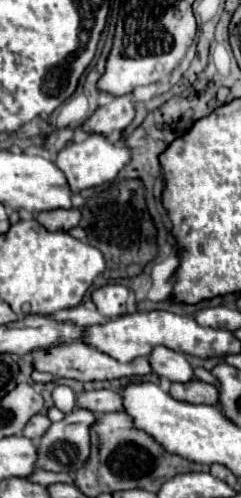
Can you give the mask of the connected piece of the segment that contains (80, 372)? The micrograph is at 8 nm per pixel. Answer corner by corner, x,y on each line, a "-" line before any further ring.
64,341
64,345
54,345
52,349
34,349
30,353
32,367
36,371
46,371
54,377
68,377
78,381
104,381
104,379
120,379
120,377
134,377
134,375
148,375
150,363
146,357
136,357
130,363
120,363
106,353
96,351
90,345
82,345
82,341

